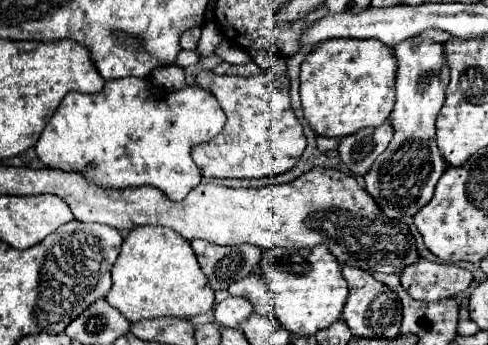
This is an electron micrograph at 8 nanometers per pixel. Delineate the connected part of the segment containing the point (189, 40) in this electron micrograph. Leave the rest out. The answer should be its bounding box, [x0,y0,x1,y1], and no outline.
[181,27,201,49]

